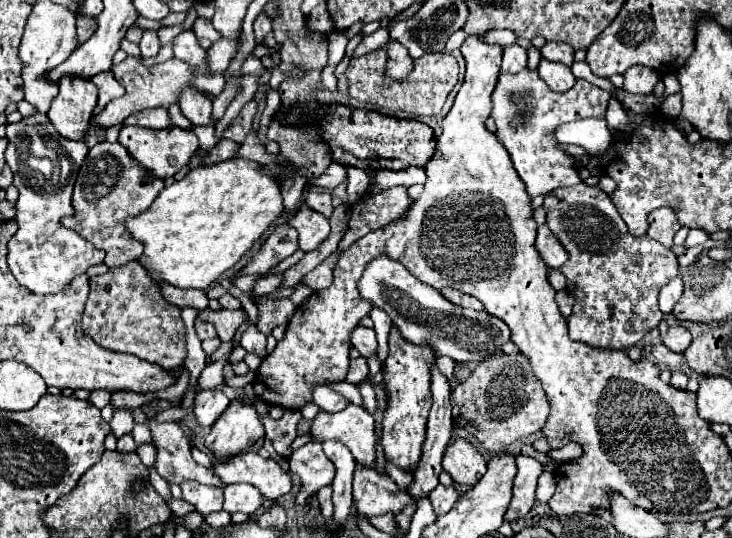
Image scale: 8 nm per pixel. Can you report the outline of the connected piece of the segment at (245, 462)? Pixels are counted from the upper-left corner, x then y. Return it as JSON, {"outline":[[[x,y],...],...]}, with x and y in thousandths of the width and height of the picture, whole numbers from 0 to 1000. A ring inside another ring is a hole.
{"outline":[[[348,838],[329,842],[310,857],[310,864],[294,868],[294,883],[307,898],[340,898],[357,913],[365,928],[378,928],[392,920],[400,905],[398,887],[373,853],[359,853]]]}

